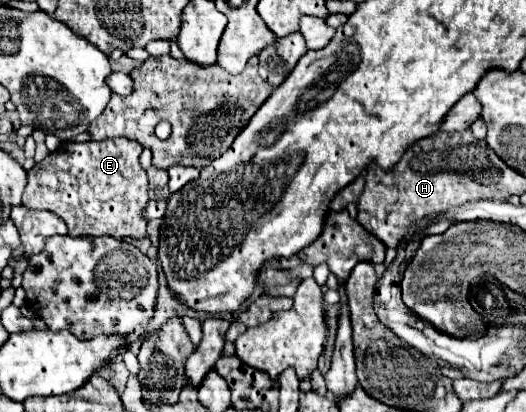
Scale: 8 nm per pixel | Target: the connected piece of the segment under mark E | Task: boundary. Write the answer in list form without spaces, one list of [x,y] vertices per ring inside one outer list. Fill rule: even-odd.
[[[129,138],[67,142],[27,172],[23,206],[49,210],[69,228],[69,236],[111,236],[115,240],[149,236],[145,218],[149,180],[139,164],[143,146]],[[137,220],[137,224],[133,224]]]

